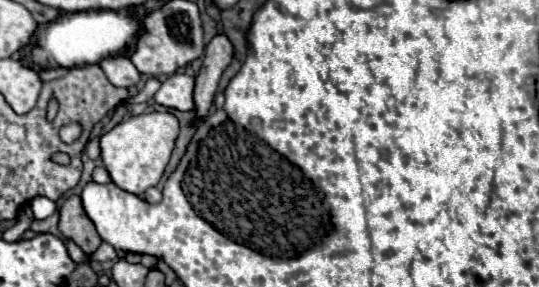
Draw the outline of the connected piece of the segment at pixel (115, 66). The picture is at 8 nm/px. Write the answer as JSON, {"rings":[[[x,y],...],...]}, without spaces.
{"rings":[[[122,54],[112,56],[112,58],[104,58],[102,62],[98,62],[98,66],[104,70],[106,78],[114,86],[130,88],[130,86],[136,86],[140,80],[140,72],[136,70],[136,66]]]}

